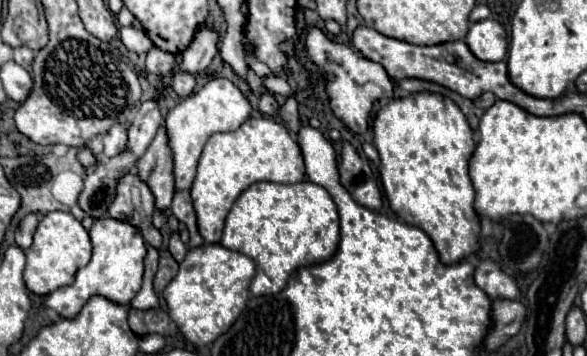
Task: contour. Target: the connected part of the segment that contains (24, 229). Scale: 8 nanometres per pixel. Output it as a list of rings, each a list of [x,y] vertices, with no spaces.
[[[28,213],[28,217],[24,217],[24,221],[20,223],[20,227],[16,229],[16,245],[22,249],[28,249],[32,245],[32,235],[36,231],[40,215],[38,213]]]

